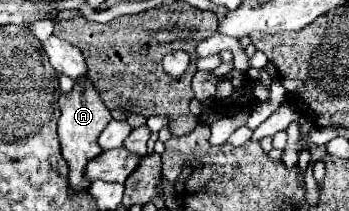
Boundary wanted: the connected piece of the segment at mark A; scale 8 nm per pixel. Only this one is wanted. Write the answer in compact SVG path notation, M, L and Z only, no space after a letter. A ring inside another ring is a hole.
M89 85L89 89L85 89L85 93L81 93L77 87L73 87L71 93L61 95L59 99L59 107L61 107L61 119L59 119L59 141L61 141L61 153L63 159L69 165L69 187L75 193L83 193L89 191L91 181L85 177L85 165L95 159L97 155L103 153L103 149L97 143L97 137L103 133L103 129L109 125L111 121L111 113L109 109L103 105L103 101L99 99L99 93L93 85Z

